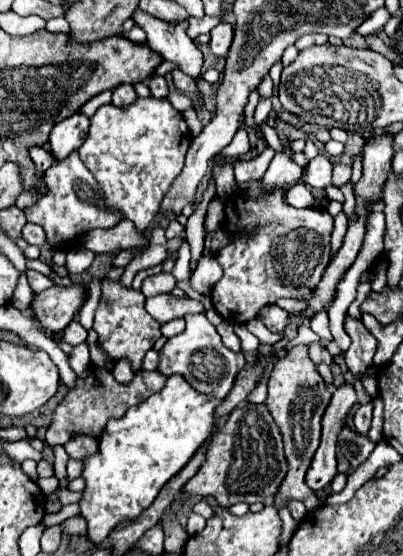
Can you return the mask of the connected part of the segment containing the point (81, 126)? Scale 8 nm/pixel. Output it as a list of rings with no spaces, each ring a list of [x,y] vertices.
[[[76,112],[66,120],[58,122],[50,134],[50,148],[54,158],[60,160],[66,158],[72,150],[78,150],[88,134],[88,128],[90,128],[90,118],[84,116],[82,112]]]

